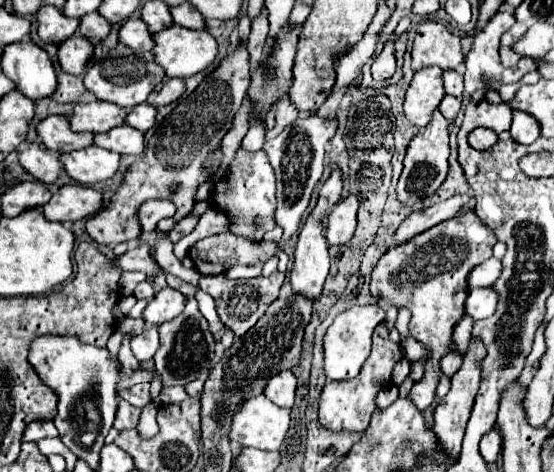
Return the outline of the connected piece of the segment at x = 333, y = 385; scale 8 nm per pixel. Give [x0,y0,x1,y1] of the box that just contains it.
[320,323,404,431]

